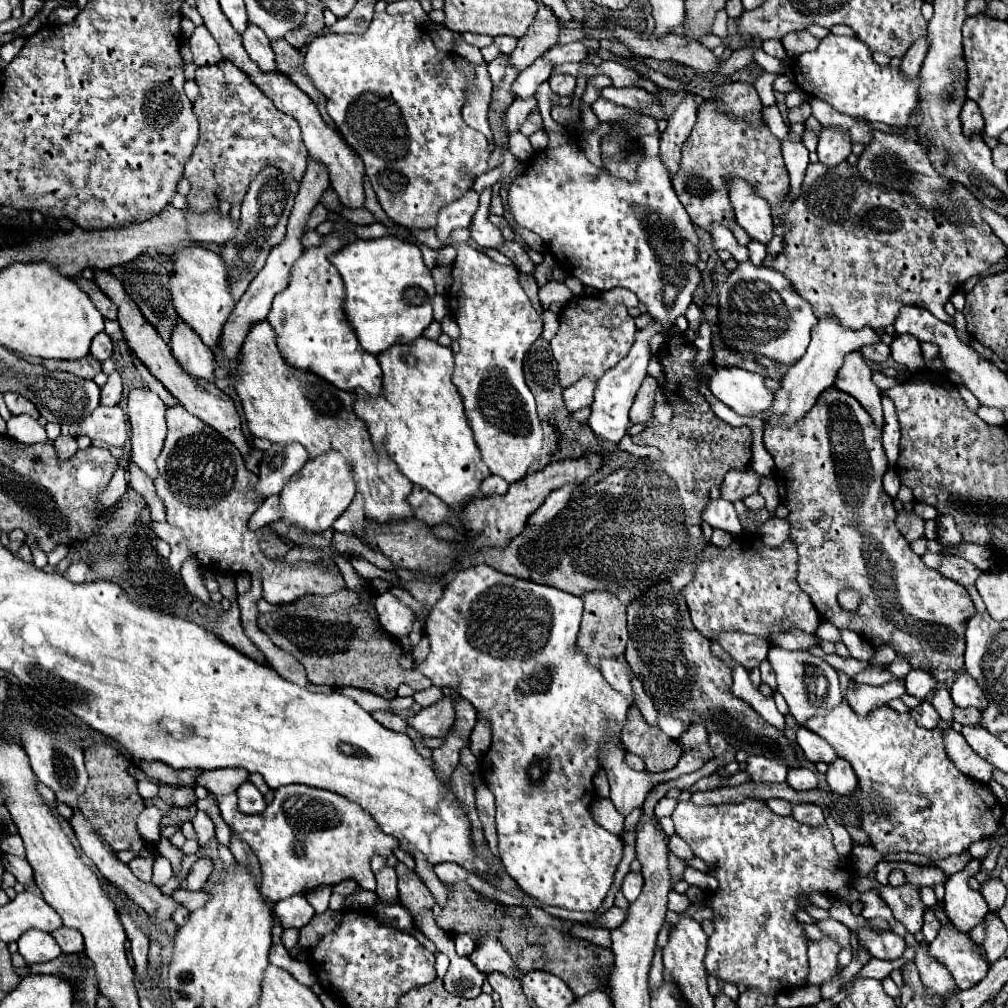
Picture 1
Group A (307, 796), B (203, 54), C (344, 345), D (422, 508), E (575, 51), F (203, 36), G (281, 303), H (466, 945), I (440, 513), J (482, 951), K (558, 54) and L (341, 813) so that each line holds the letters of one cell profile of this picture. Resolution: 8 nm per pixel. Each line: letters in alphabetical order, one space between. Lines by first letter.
A L
B F
C G
D I
E K
H
J

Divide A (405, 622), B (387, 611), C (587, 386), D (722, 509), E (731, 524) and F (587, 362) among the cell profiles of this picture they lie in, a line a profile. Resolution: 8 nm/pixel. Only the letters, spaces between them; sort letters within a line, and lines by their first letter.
A B
C
D E
F

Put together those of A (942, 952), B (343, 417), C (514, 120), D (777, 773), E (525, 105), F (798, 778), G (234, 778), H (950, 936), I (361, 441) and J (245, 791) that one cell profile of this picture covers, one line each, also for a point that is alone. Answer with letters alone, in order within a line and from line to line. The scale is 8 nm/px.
A H
B I
C E
D
F
G
J

